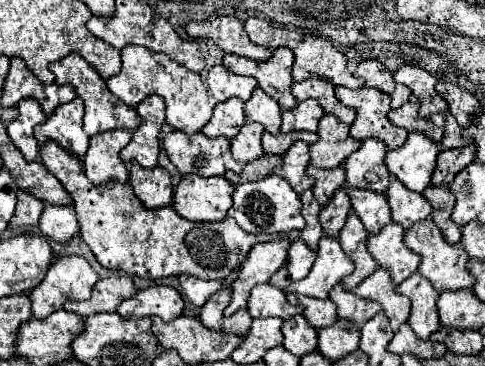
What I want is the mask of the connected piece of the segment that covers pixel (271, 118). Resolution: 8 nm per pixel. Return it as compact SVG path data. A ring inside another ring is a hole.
M256 87L252 91L252 97L246 101L246 121L258 121L266 127L266 131L270 131L272 135L280 133L280 105L268 95L264 93L260 87Z

